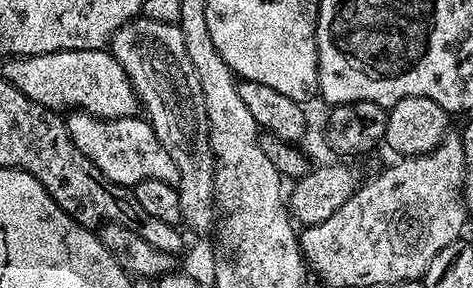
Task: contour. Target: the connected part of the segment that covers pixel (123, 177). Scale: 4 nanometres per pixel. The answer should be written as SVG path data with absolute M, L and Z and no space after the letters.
M71 111L66 114L65 120L77 151L81 151L81 155L85 155L85 159L89 159L89 163L93 163L97 167L97 171L101 171L101 175L108 177L115 185L134 187L145 179L161 179L161 183L178 186L177 163L173 163L169 151L165 151L161 139L157 139L153 127L142 116L105 119L104 117L94 117L92 113Z

